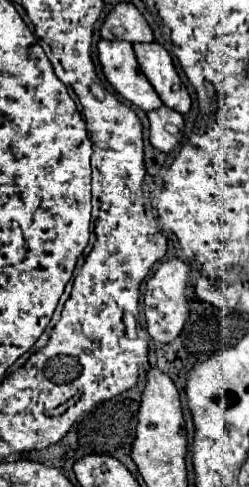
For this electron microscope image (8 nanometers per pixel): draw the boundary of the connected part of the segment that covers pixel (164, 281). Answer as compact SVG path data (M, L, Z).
M173 258L163 262L153 274L153 278L147 282L147 296L143 310L147 318L147 332L155 342L169 344L183 332L185 322L189 320L189 302L185 296L187 280L189 280L189 266L183 260Z

